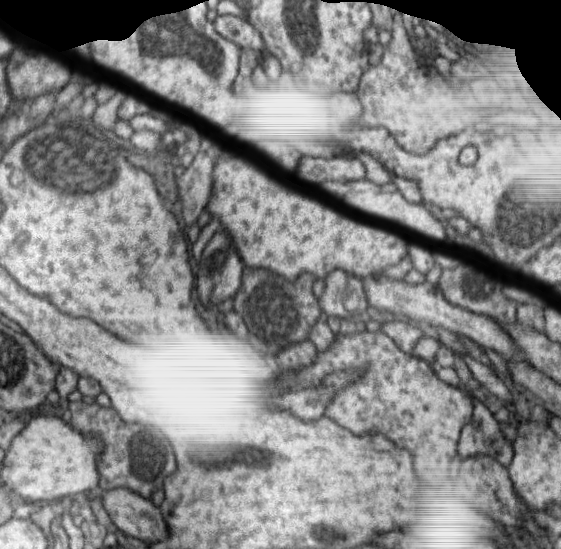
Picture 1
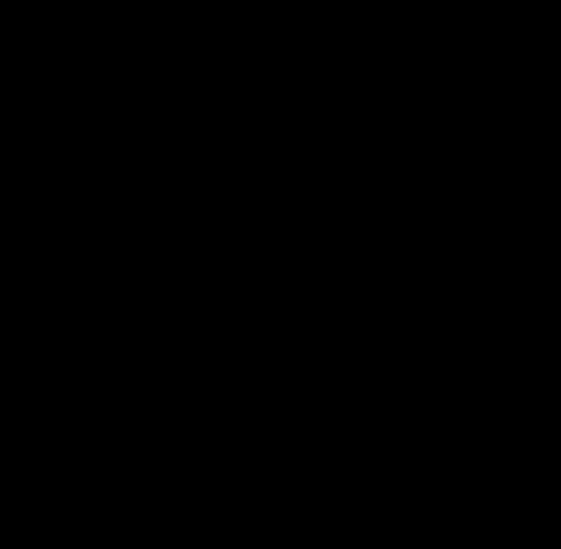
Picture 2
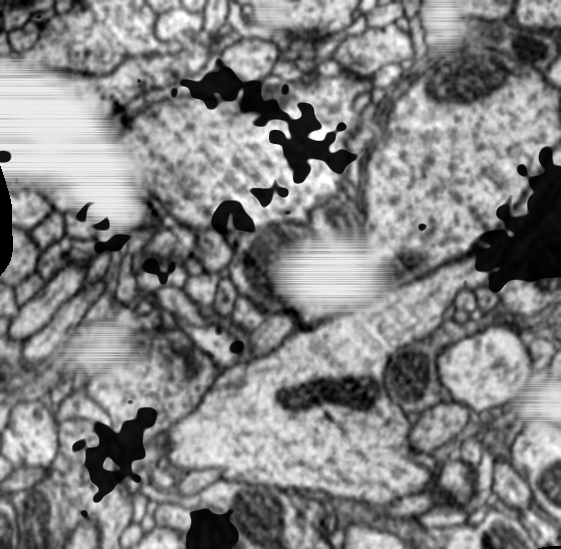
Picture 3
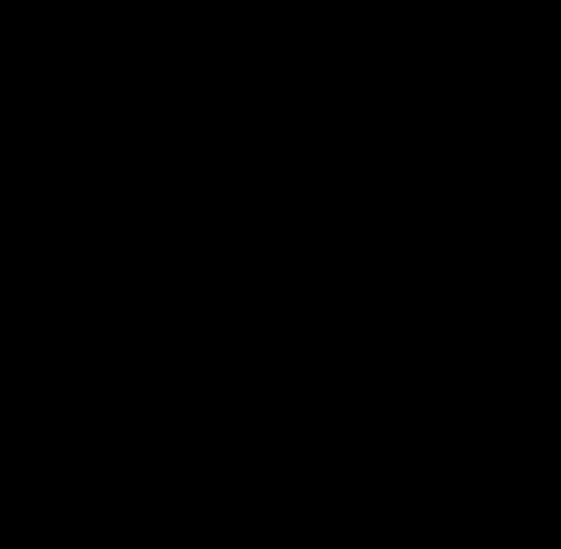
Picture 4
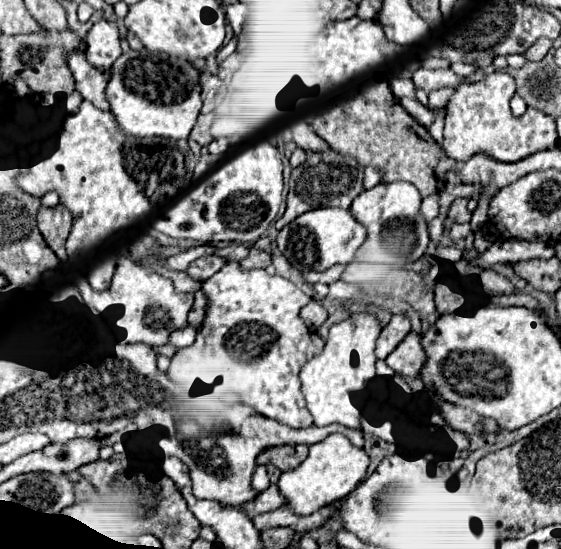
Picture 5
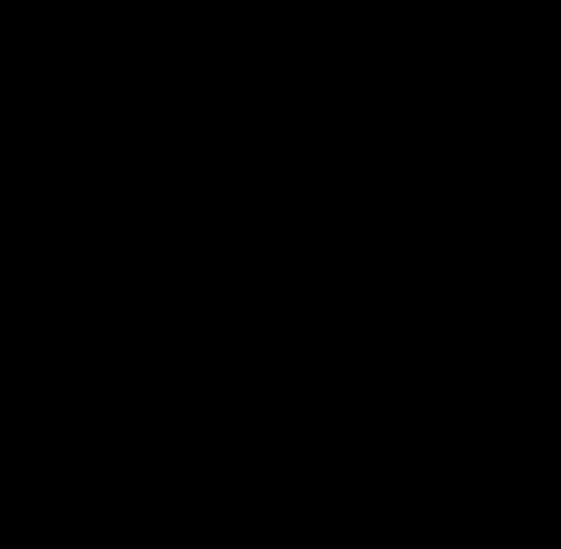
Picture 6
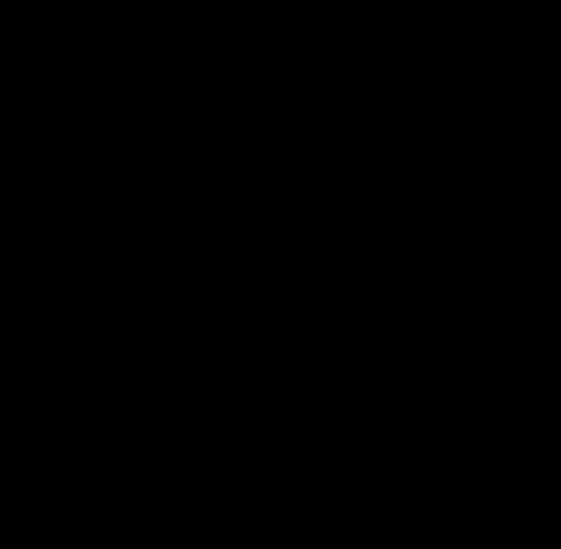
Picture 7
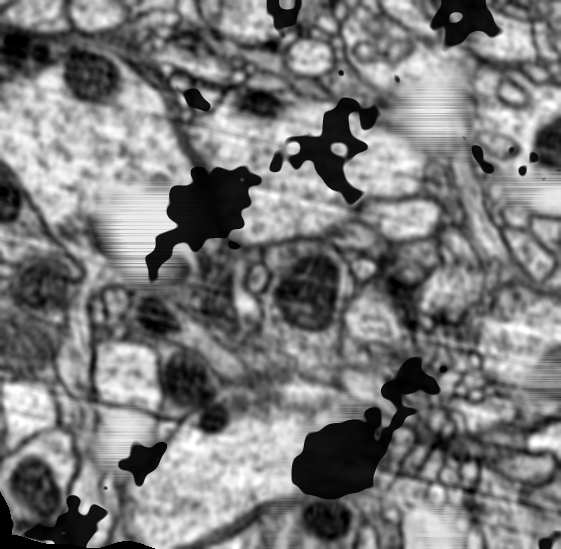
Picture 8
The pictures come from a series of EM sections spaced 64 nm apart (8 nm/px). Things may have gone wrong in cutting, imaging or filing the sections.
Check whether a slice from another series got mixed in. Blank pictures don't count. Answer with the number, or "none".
5

